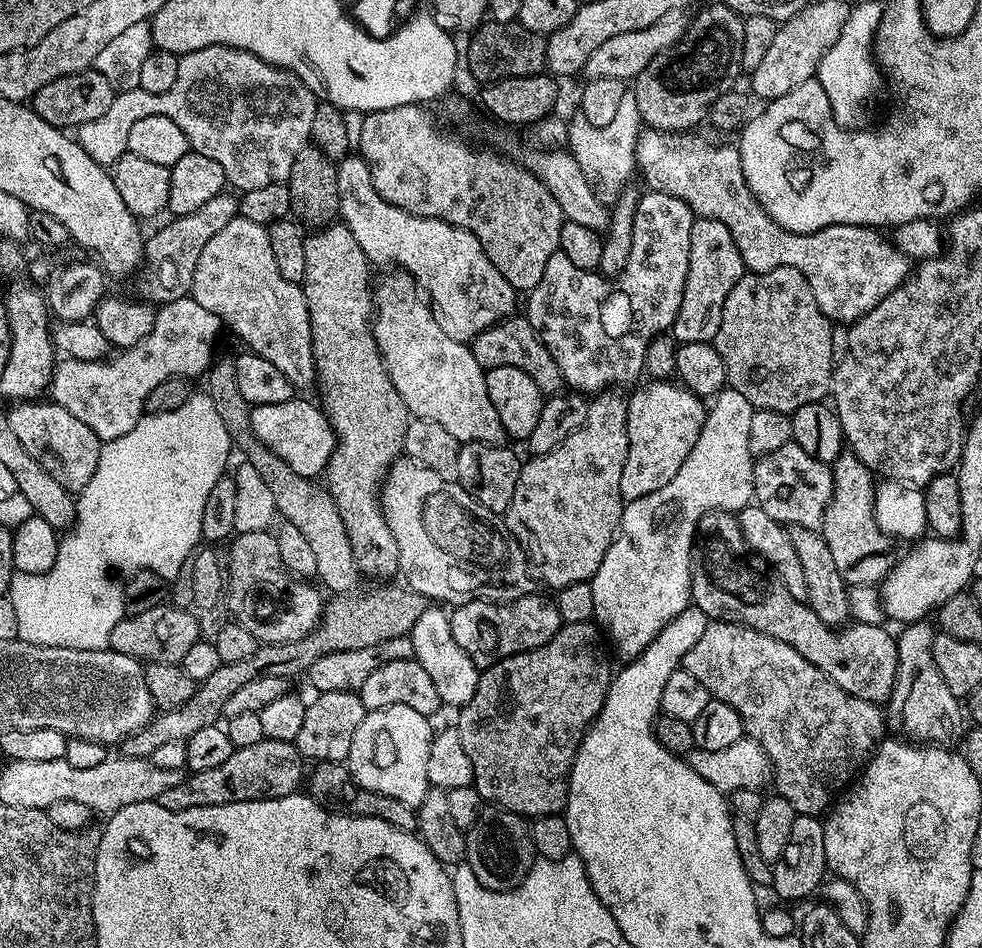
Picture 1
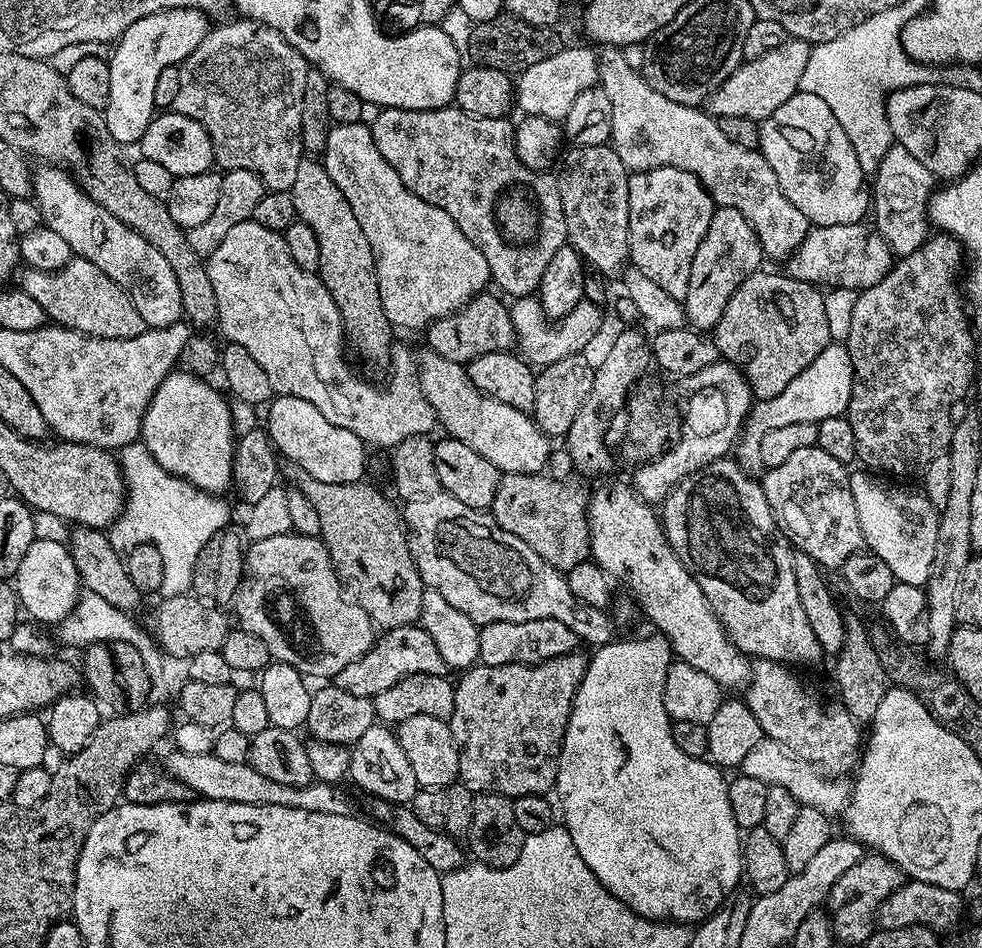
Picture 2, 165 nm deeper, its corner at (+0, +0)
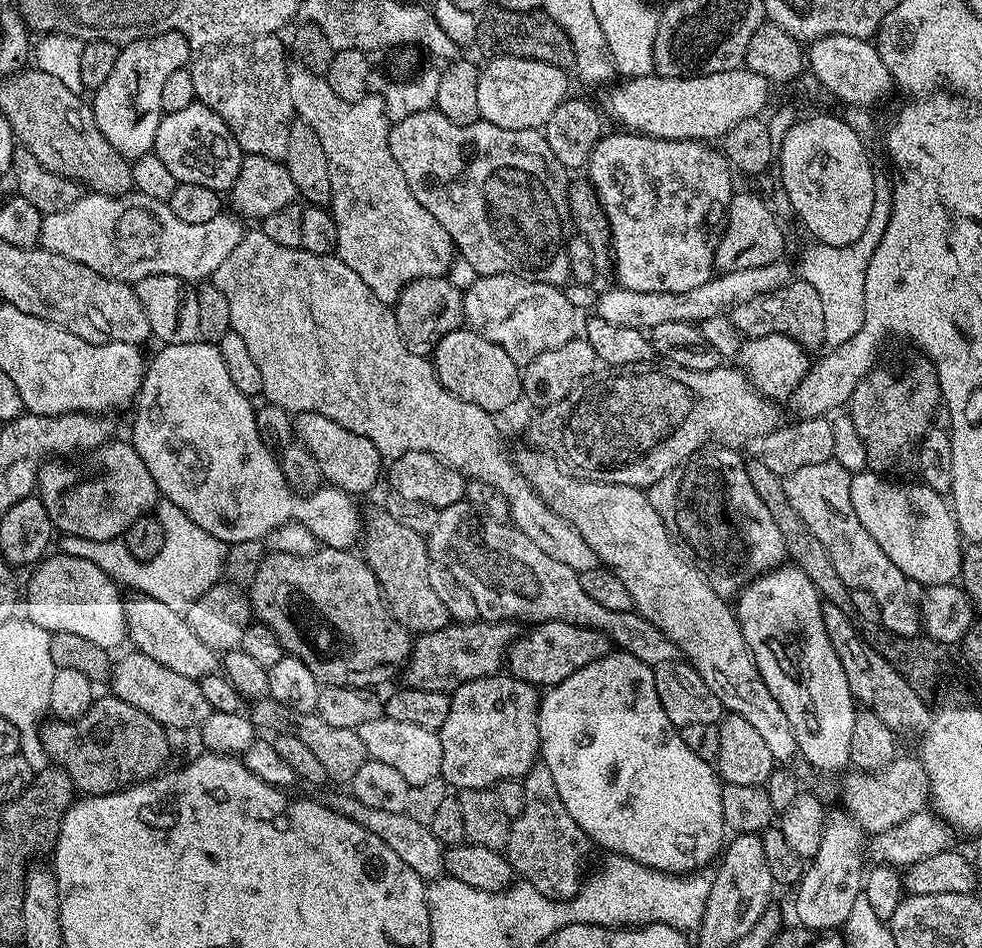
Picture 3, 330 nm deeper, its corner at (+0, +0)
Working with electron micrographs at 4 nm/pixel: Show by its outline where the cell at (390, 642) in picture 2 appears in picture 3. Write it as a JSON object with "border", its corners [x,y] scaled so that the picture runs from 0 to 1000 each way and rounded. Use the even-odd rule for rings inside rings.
{"border":[[[488,653],[479,658],[460,656],[450,665],[425,670],[420,680],[420,689],[415,692],[415,699],[409,709],[410,720],[418,726],[446,728],[458,732],[463,726],[479,719],[483,715],[504,713],[514,704],[517,682],[527,670],[525,662],[526,659],[521,656],[498,656]]]}

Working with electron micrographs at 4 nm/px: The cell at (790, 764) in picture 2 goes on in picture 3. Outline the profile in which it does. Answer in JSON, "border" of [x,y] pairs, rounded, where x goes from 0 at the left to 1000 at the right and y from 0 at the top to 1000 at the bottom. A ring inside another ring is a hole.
{"border":[[[918,796],[895,814],[868,812],[858,820],[855,840],[859,843],[858,855],[871,865],[882,880],[901,878],[927,863],[933,857],[942,855],[947,844],[945,818],[936,801]]]}

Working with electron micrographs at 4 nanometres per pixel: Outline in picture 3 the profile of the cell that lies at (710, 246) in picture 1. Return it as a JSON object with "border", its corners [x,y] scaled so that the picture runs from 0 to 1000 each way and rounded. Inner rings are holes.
{"border":[[[751,201],[741,218],[737,246],[731,255],[728,286],[734,288],[780,281],[798,269],[798,245],[785,217],[770,203]]]}

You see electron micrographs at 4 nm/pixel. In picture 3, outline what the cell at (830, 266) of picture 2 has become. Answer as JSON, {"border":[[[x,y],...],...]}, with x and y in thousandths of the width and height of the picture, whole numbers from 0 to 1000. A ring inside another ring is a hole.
{"border":[[[795,272],[780,281],[726,289],[722,295],[715,297],[715,302],[698,308],[659,308],[630,302],[615,304],[605,329],[606,332],[617,335],[617,340],[625,340],[625,344],[642,344],[653,348],[674,344],[674,340],[703,340],[712,343],[719,335],[742,332],[748,325],[756,323],[756,319],[764,319],[764,314],[799,304],[809,291],[808,280],[805,283],[800,275]]]}

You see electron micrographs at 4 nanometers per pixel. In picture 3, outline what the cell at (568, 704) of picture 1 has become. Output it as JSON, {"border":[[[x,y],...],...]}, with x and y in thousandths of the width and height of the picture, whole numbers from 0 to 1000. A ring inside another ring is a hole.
{"border":[[[506,711],[483,715],[458,731],[458,753],[447,768],[450,783],[450,812],[448,819],[461,832],[504,832],[509,823],[534,820],[550,802],[550,739],[547,723],[532,719],[520,711]]]}

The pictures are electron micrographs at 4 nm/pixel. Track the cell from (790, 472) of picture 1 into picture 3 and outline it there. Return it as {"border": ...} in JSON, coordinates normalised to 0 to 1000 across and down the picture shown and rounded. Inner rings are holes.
{"border":[[[846,484],[841,487],[832,487],[830,492],[817,492],[817,496],[809,496],[809,500],[797,503],[800,525],[804,525],[804,534],[813,538],[813,543],[817,545],[817,551],[829,559],[833,572],[841,576],[845,584],[845,593],[849,593],[849,601],[853,601],[853,610],[862,614],[862,618],[867,622],[882,622],[884,627],[890,627],[890,631],[896,640],[896,658],[899,666],[908,668],[911,671],[936,672],[939,667],[937,657],[937,631],[939,618],[931,614],[906,589],[902,589],[902,580],[890,572],[890,568],[874,551],[874,542],[870,542],[870,530],[866,530],[866,508],[869,499],[864,498],[857,492],[853,492],[851,486]]]}

